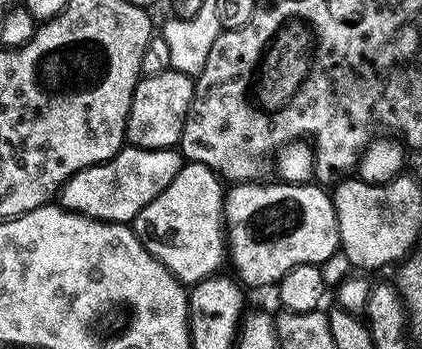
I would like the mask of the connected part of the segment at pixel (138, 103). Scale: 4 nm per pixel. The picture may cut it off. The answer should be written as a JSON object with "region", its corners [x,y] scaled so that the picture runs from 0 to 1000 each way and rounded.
{"region":[[[410,201],[389,212],[339,218],[313,269],[303,350],[294,358],[296,410],[351,430],[415,421],[436,372],[436,338],[445,338],[445,304],[455,304],[460,235],[462,221]]]}

